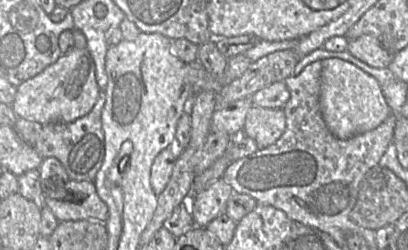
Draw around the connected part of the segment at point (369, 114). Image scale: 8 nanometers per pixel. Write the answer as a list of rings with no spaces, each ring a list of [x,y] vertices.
[[[323,59],[321,71],[320,108],[329,131],[346,140],[378,127],[390,114],[378,81],[350,62]]]

